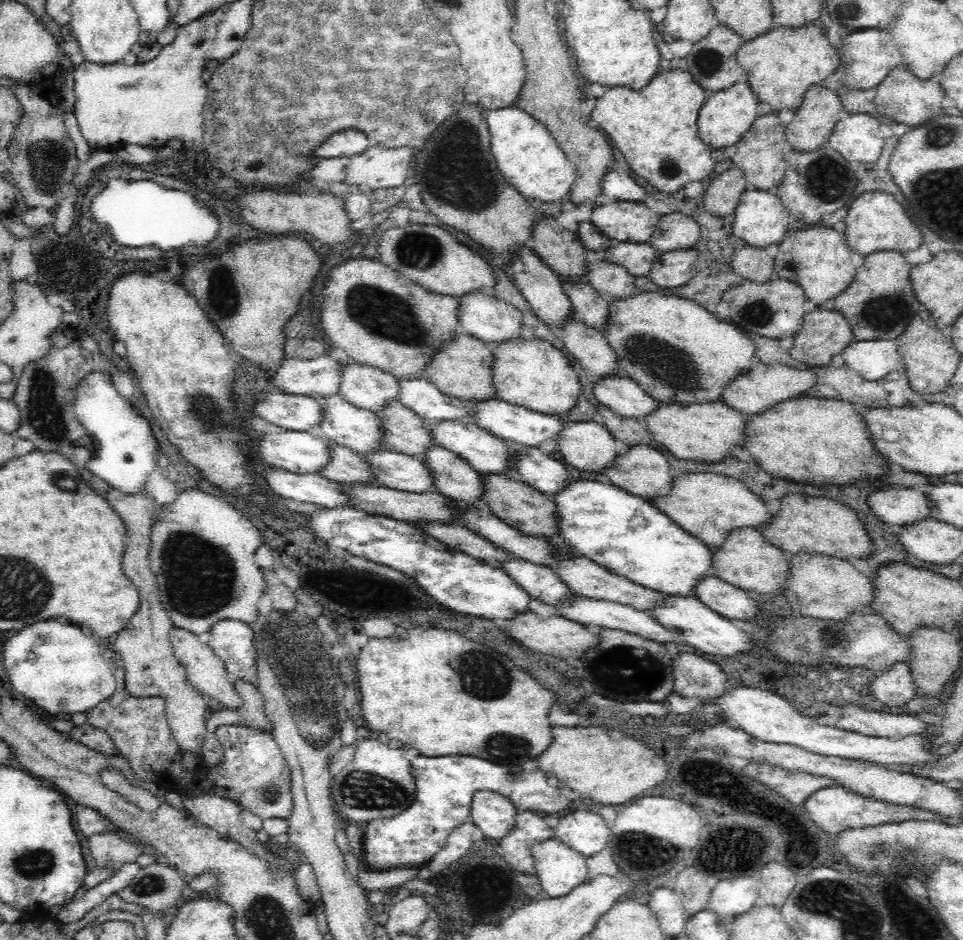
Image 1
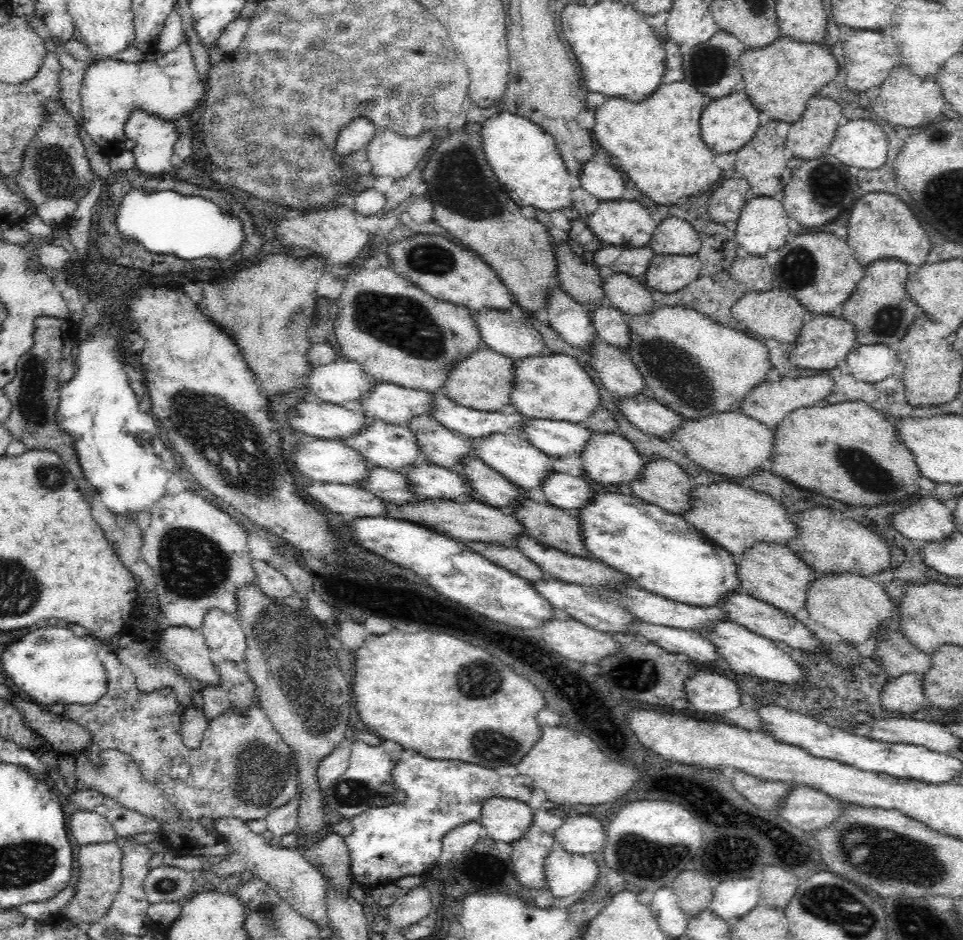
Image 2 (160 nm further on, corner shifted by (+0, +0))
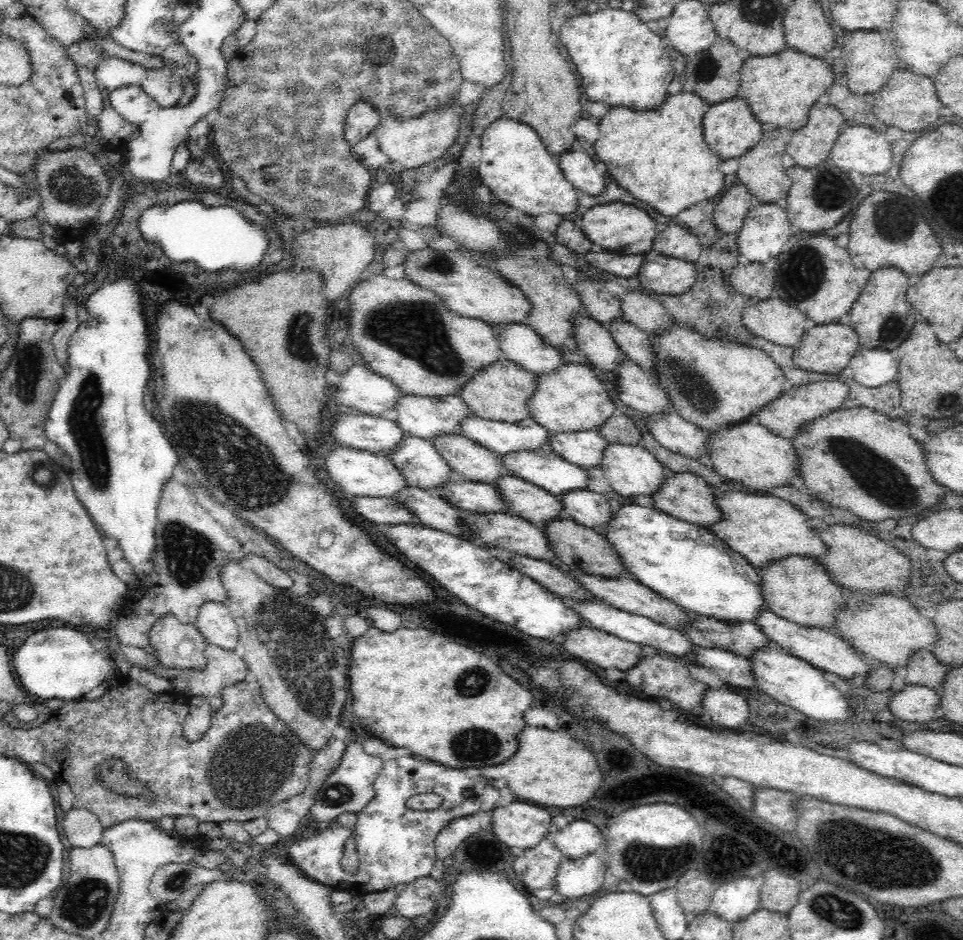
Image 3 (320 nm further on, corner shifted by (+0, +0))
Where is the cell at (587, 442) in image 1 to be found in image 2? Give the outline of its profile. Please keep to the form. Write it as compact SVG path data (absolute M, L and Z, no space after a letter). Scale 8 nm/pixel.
M593 433L580 458L592 480L614 486L633 483L646 466L636 447L616 433Z

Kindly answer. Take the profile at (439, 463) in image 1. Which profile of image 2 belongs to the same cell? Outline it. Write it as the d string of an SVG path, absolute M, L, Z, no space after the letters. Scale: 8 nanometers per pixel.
M474 455L465 458L460 474L473 488L473 500L505 511L518 508L527 498L526 490L512 484Z

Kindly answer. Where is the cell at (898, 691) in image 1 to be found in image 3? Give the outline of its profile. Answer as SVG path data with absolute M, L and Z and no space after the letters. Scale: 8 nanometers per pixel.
M907 684L892 697L889 709L896 718L906 722L928 722L934 720L940 701L941 695L934 689Z

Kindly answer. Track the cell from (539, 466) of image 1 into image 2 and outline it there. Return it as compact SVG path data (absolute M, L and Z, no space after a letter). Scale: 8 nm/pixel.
M563 472L546 477L541 487L549 504L562 510L580 512L596 495L591 484L584 481L582 477L572 477Z

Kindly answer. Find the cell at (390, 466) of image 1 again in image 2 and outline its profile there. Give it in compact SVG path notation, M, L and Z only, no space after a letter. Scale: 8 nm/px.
M426 462L402 472L411 482L413 491L426 500L473 500L473 488L460 473Z

